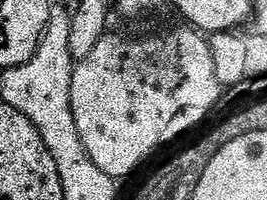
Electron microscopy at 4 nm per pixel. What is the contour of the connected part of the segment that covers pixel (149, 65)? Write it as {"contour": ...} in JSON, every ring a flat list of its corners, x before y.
{"contour":[[185,25,178,26,175,30,166,30,163,34,150,34,147,38,121,38,114,32,108,32,92,48,92,53,77,63,72,72,72,116,76,120,76,132,80,132,80,140,84,140,84,148,88,148,88,156,92,156,92,164,100,168,109,178,121,180,129,176,133,170,138,170,161,146,177,140,181,134,189,132,193,126,198,126,214,110,214,105,221,100,224,94,224,87,216,76,216,61,213,59,212,48,210,47,207,35]]}

